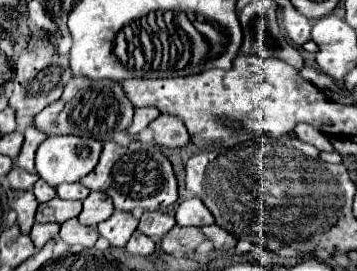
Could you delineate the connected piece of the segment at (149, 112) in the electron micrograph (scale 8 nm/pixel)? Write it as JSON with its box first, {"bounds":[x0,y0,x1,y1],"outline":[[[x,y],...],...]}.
{"bounds":[128,107,160,137],"outline":[[[146,107],[146,109],[134,109],[134,121],[128,127],[128,133],[132,137],[136,137],[144,127],[148,127],[156,117],[160,115],[160,111],[156,107]]]}

